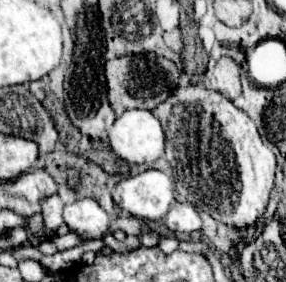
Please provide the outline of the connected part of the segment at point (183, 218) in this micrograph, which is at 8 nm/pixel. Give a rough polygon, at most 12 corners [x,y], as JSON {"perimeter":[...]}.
{"perimeter":[[175,203],[161,221],[173,233],[195,233],[201,217],[191,203]]}

